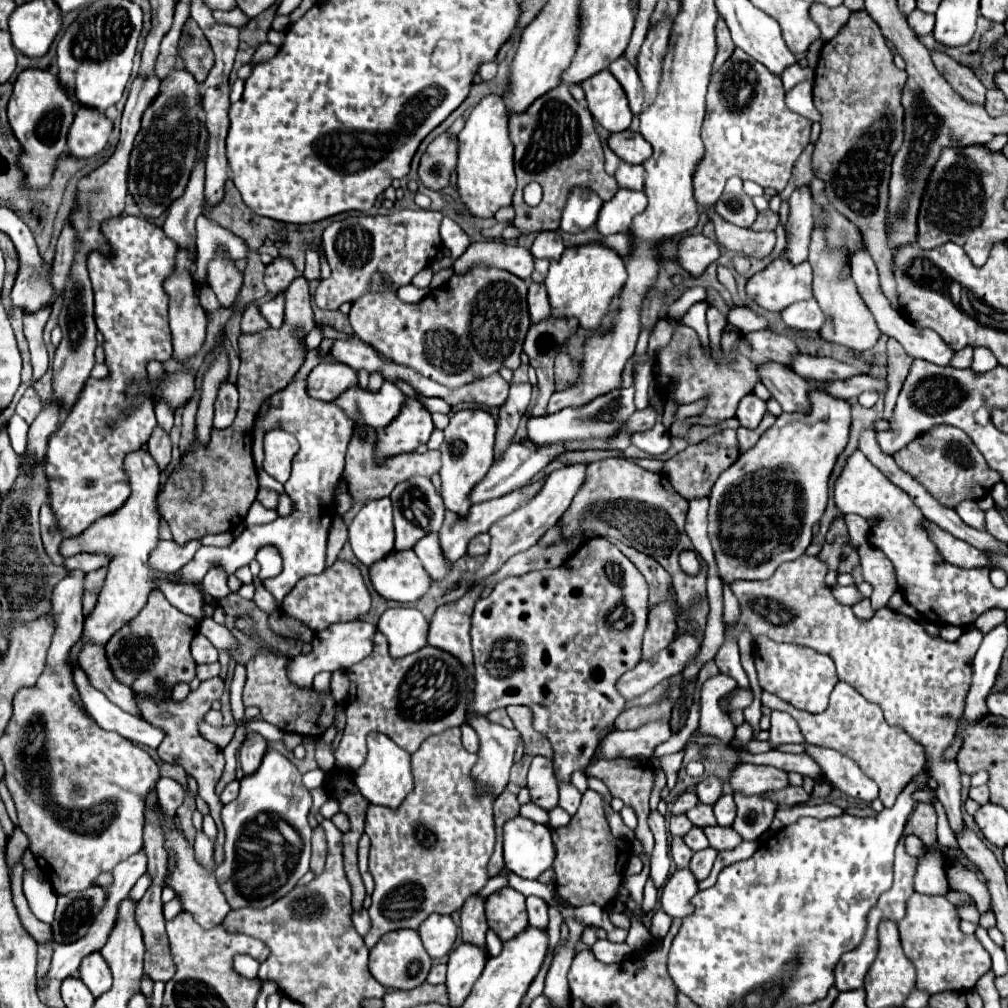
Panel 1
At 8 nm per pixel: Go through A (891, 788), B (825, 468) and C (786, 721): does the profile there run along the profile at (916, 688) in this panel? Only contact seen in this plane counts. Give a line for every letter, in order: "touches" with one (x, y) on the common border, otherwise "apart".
A: touches (886, 720)
B: touches (770, 576)
C: apart

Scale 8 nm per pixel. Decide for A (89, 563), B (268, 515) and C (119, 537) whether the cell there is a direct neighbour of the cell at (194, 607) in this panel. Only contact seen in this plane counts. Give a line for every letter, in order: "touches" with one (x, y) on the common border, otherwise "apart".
A: apart
B: apart
C: touches (167, 581)

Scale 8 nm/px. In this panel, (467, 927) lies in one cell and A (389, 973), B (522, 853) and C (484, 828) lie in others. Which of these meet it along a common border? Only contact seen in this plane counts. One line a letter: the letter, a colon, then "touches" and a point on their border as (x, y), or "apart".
A: apart
B: apart
C: touches (466, 900)

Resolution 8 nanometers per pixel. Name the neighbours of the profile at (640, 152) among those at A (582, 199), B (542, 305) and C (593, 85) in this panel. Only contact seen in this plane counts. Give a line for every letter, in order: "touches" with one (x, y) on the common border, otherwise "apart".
A: apart
B: apart
C: touches (620, 131)

